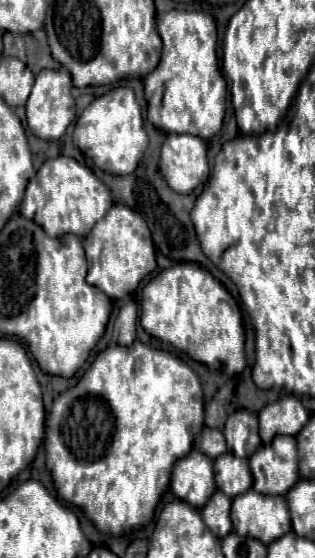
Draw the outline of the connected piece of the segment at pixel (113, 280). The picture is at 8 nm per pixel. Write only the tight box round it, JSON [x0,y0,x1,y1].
[84,205,156,300]

